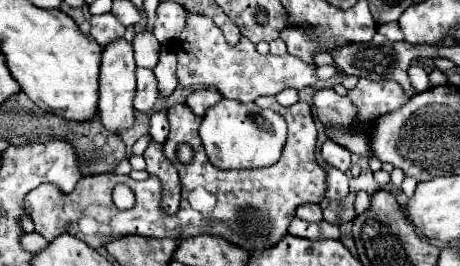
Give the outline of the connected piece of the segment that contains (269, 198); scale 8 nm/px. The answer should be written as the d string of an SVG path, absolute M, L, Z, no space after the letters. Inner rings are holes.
M259 97L255 101L263 109L275 109L287 121L287 145L283 147L283 157L265 169L245 169L245 171L221 171L215 169L205 151L203 143L197 135L197 125L201 117L197 117L185 103L179 103L167 111L169 121L169 137L163 143L165 157L177 167L181 179L181 205L175 215L167 215L161 207L163 185L157 177L149 177L145 181L135 181L129 175L91 175L81 177L77 187L71 193L63 193L57 185L45 183L33 189L25 201L23 209L33 219L35 231L41 233L47 241L53 241L61 233L77 235L83 243L97 249L105 243L121 237L121 235L143 235L143 237L169 237L183 239L187 235L219 235L239 247L245 249L265 249L275 245L283 235L287 235L287 227L295 217L295 207L301 203L319 203L327 191L327 173L315 161L315 141L317 129L313 123L313 115L307 103L297 101L291 107L281 107L275 97ZM179 143L189 143L195 151L191 163L183 165L175 157L175 147ZM117 183L125 183L135 193L135 205L129 211L119 211L111 199L111 191ZM203 187L213 193L217 205L211 213L201 213L191 209L187 201L187 193Z

